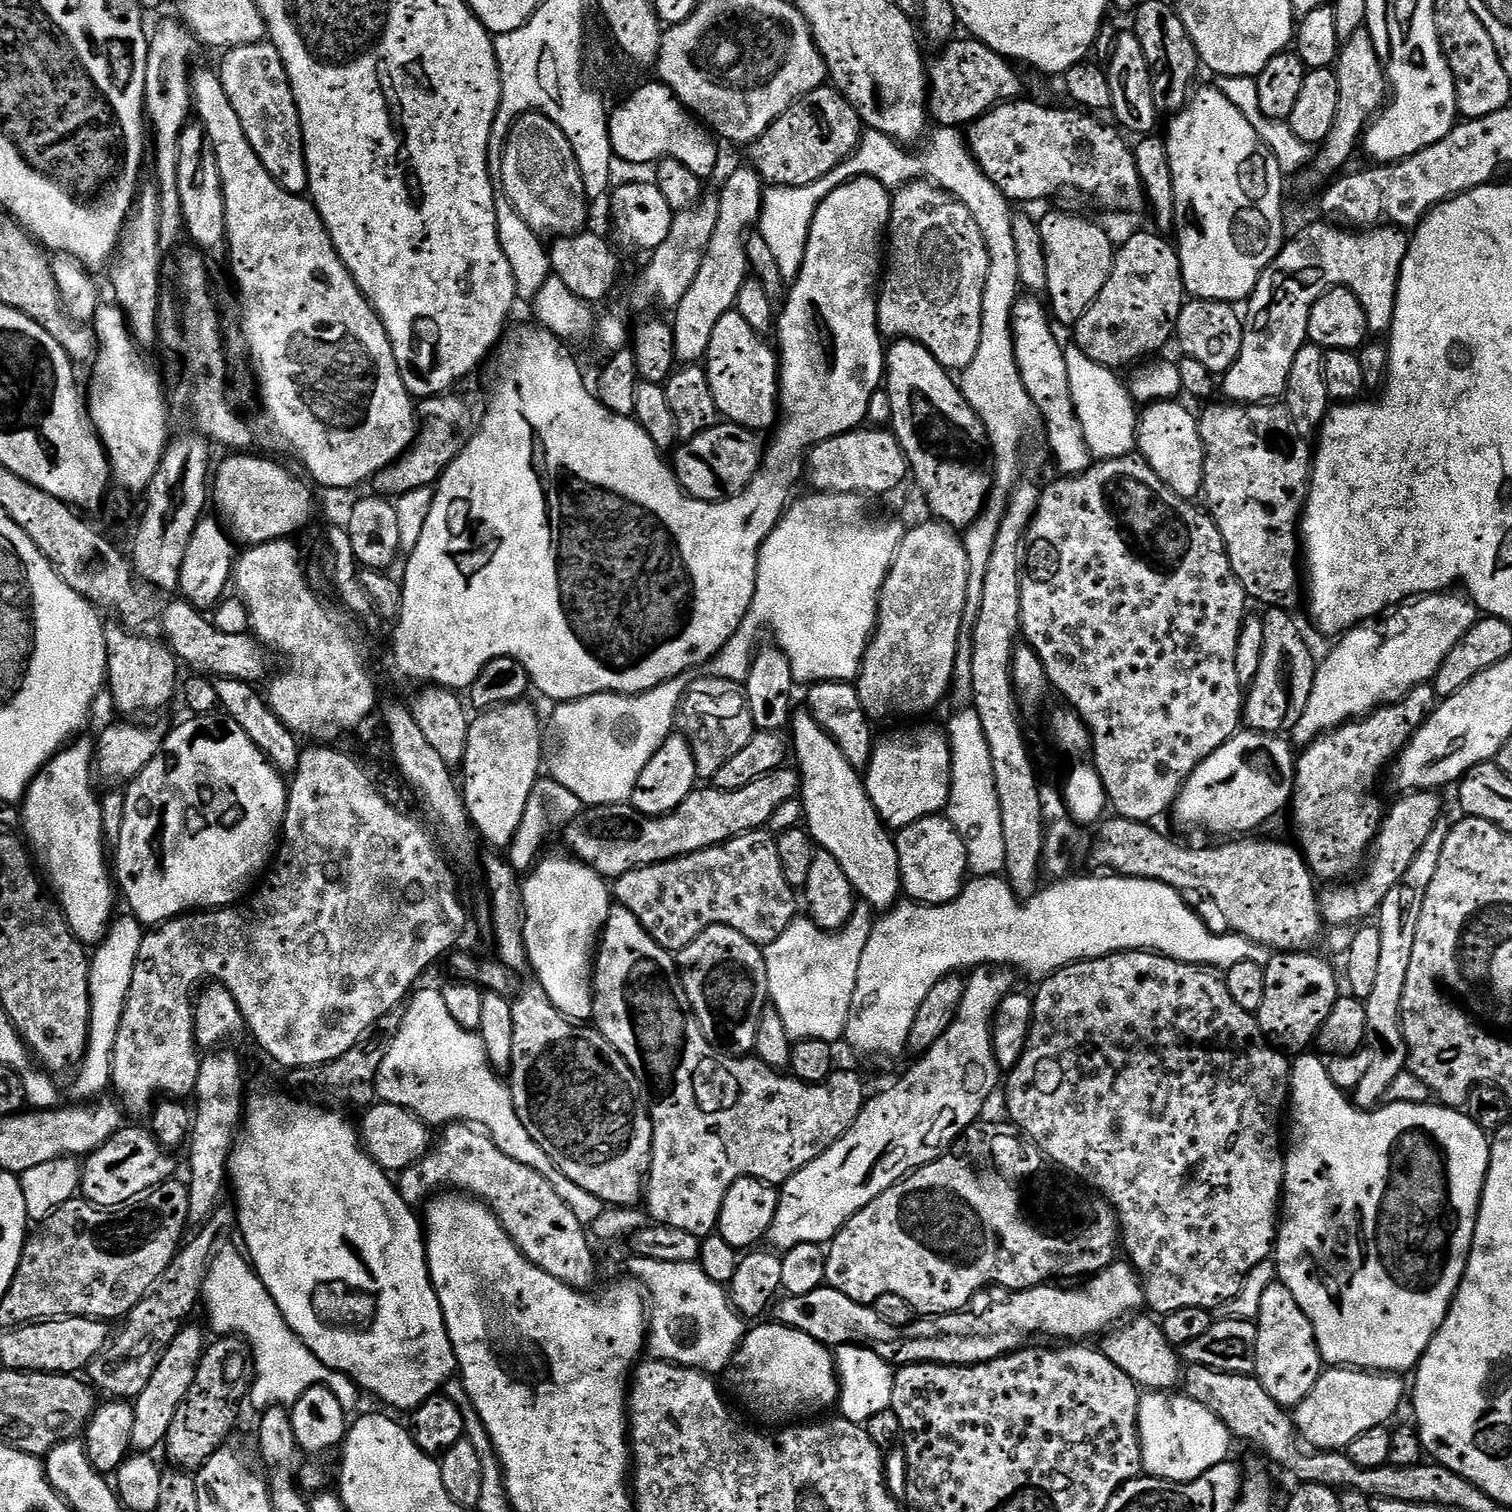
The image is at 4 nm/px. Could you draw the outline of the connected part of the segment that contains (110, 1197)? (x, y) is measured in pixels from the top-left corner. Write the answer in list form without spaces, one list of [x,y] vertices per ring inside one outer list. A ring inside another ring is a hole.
[[[121,1127],[119,1132],[113,1134],[110,1140],[106,1141],[98,1150],[91,1152],[83,1161],[80,1168],[79,1191],[82,1193],[83,1199],[98,1208],[122,1208],[134,1200],[147,1196],[152,1189],[160,1187],[161,1184],[177,1175],[176,1160],[172,1156],[175,1155],[169,1149],[163,1148],[147,1127]]]

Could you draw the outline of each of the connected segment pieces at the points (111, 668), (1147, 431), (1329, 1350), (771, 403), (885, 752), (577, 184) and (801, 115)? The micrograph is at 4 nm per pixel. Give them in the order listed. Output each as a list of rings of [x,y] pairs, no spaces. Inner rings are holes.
[[[119,622],[104,624],[104,641],[106,642],[106,654],[108,655],[108,674],[106,677],[107,691],[112,691],[112,700],[116,703],[116,708],[121,712],[121,717],[136,718],[139,712],[156,712],[159,708],[164,708],[172,700],[172,695],[177,695],[178,680],[176,684],[176,668],[178,661],[176,655],[167,644],[159,639],[147,640],[135,631],[126,630]]]
[[[1175,399],[1150,403],[1139,413],[1136,442],[1139,455],[1158,478],[1174,494],[1195,501],[1204,491],[1204,443],[1200,437],[1200,421]],[[1197,496],[1197,497],[1196,497]]]
[[[1300,1054],[1291,1061],[1290,1124],[1292,1137],[1286,1140],[1284,1158],[1284,1190],[1282,1219],[1278,1224],[1274,1259],[1279,1283],[1287,1286],[1290,1294],[1302,1306],[1306,1318],[1314,1326],[1320,1359],[1328,1366],[1359,1368],[1385,1374],[1411,1373],[1424,1357],[1434,1334],[1442,1326],[1448,1307],[1456,1297],[1464,1277],[1472,1239],[1476,1229],[1476,1215],[1480,1213],[1480,1195],[1488,1177],[1489,1137],[1468,1117],[1467,1111],[1449,1108],[1439,1102],[1424,1104],[1389,1104],[1375,1110],[1361,1110],[1330,1078],[1325,1061],[1319,1055]]]
[[[735,310],[722,314],[714,334],[710,334],[710,346],[706,357],[706,371],[710,394],[714,398],[717,413],[725,421],[741,424],[749,430],[771,429],[778,420],[780,399],[780,366],[778,352],[767,344],[767,339],[756,332],[742,314]]]
[[[920,728],[917,732],[904,732],[901,736],[888,736],[872,749],[872,757],[863,777],[870,802],[889,829],[899,830],[912,823],[943,813],[948,807],[948,795],[952,789],[952,748],[948,737],[936,728]]]
[[[527,112],[517,117],[504,143],[502,158],[501,189],[523,222],[539,234],[549,232],[549,237],[574,236],[585,231],[588,220],[589,197],[584,194],[584,183],[578,162],[574,158],[574,150],[568,139],[540,112]]]
[[[821,86],[810,90],[810,94],[799,96],[759,138],[747,145],[747,163],[759,174],[765,185],[777,188],[801,188],[818,182],[822,174],[830,174],[834,166],[847,160],[860,144],[862,121],[854,106],[837,88]]]

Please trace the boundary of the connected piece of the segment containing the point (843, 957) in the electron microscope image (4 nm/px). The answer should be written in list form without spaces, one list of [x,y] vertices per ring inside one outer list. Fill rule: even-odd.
[[[857,903],[854,914],[850,918],[850,922],[845,928],[839,932],[827,932],[822,930],[812,920],[807,918],[797,918],[790,922],[790,926],[786,926],[786,930],[782,930],[782,934],[778,934],[778,938],[774,938],[774,942],[770,942],[764,949],[764,961],[766,962],[766,974],[768,975],[768,998],[771,1007],[778,1010],[778,1018],[782,1018],[782,1026],[786,1026],[786,1034],[791,1036],[793,1041],[798,1040],[827,1040],[836,1042],[836,1039],[845,1035],[848,1027],[848,1019],[850,1018],[850,1006],[852,1005],[852,995],[854,994],[854,986],[858,982],[858,962],[862,962],[862,950],[866,950],[866,942],[870,942],[870,934],[874,923],[874,910],[866,903]]]

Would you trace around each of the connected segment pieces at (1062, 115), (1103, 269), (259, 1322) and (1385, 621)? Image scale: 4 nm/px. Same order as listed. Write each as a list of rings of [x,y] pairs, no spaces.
[[[1028,99],[1009,100],[998,104],[966,128],[969,151],[980,164],[986,178],[990,178],[990,182],[994,182],[998,190],[1002,190],[1006,199],[1017,205],[1032,204],[1035,200],[1058,195],[1063,188],[1073,188],[1084,196],[1092,196],[1093,202],[1101,204],[1108,212],[1145,211],[1144,187],[1134,166],[1132,148],[1111,123],[1103,124],[1100,121],[1103,119],[1080,110],[1067,112],[1064,108],[1047,108],[1044,104],[1035,104]]]
[[[1052,212],[1049,216],[1039,217],[1038,223],[1046,254],[1046,300],[1049,300],[1047,303],[1050,305],[1051,315],[1057,325],[1075,326],[1082,314],[1090,310],[1102,286],[1106,286],[1106,278],[1112,269],[1114,243],[1098,225],[1091,224],[1080,216]]]
[[[221,1247],[212,1257],[208,1277],[204,1280],[202,1308],[208,1311],[208,1320],[217,1337],[239,1336],[247,1342],[254,1365],[250,1404],[257,1410],[291,1406],[299,1396],[306,1394],[306,1390],[321,1384],[326,1386],[326,1390],[334,1390],[334,1396],[342,1402],[345,1412],[355,1413],[362,1397],[361,1389],[344,1372],[333,1372],[326,1367],[296,1337],[274,1298],[270,1298],[270,1290],[266,1290],[243,1251]]]
[[[1433,594],[1413,599],[1383,618],[1366,620],[1343,633],[1333,643],[1337,644],[1333,646],[1332,653],[1325,660],[1319,661],[1310,702],[1306,702],[1306,710],[1302,710],[1302,718],[1298,718],[1298,722],[1292,728],[1291,743],[1296,746],[1313,744],[1321,734],[1328,732],[1331,728],[1340,728],[1349,720],[1363,720],[1377,708],[1398,703],[1418,685],[1435,681],[1438,666],[1442,666],[1446,654],[1450,654],[1450,650],[1458,646],[1458,642],[1478,619],[1478,609],[1467,595],[1452,595]]]

